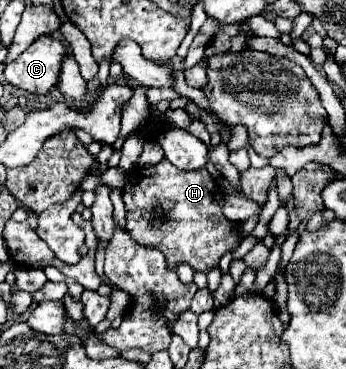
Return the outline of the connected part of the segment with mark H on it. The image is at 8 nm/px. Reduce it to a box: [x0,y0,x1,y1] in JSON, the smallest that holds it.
[123,159,239,271]

